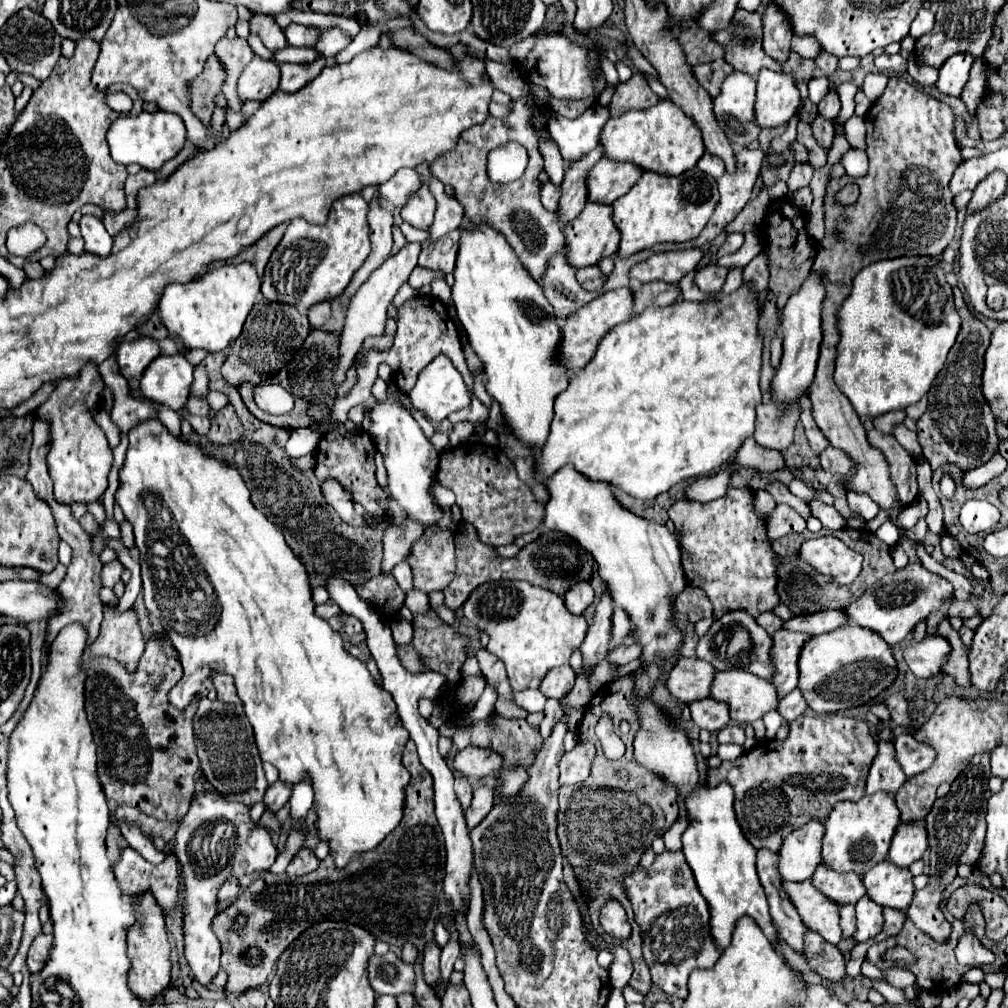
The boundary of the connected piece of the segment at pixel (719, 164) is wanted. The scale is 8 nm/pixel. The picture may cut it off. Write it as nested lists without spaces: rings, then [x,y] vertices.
[[[709,152],[703,154],[703,158],[699,160],[697,168],[701,168],[705,174],[709,174],[709,176],[713,176],[713,178],[719,178],[719,176],[725,174],[725,162],[723,162],[719,156],[713,156],[713,154],[709,154]]]

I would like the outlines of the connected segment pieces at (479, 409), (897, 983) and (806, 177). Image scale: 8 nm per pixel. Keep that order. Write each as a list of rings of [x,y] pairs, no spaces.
[[[471,396],[471,404],[465,410],[461,410],[457,414],[451,414],[449,422],[451,424],[455,424],[455,422],[471,422],[471,424],[485,426],[487,418],[489,418],[489,408],[477,396]]]
[[[893,968],[893,982],[889,982],[889,984],[903,990],[907,986],[915,986],[915,976],[907,968],[899,968],[899,970]]]
[[[795,164],[791,174],[789,174],[789,180],[787,180],[787,186],[791,192],[803,188],[803,186],[809,186],[811,178],[813,178],[813,166],[811,164]]]

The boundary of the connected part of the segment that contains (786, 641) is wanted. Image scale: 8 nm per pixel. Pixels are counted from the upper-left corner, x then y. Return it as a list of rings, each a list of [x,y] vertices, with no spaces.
[[[779,630],[773,636],[773,652],[771,652],[771,662],[775,666],[775,676],[773,676],[773,686],[777,688],[777,696],[785,696],[791,690],[797,688],[797,660],[803,644],[811,638],[801,632],[785,632]]]

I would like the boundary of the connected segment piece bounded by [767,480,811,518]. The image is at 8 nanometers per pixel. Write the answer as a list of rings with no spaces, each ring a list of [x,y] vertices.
[[[773,480],[773,482],[769,482],[767,492],[775,498],[775,502],[777,502],[777,504],[787,504],[787,506],[795,508],[803,518],[809,518],[809,516],[811,516],[811,512],[809,512],[809,504],[807,504],[807,502],[803,502],[801,498],[793,496],[785,484],[781,484],[781,482],[775,482],[775,480]]]

